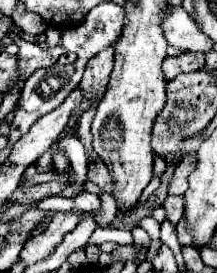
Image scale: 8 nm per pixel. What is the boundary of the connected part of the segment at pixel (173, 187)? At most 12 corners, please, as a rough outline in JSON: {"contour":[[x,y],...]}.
{"contour":[[182,161],[172,175],[168,193],[182,195],[196,161]]}

